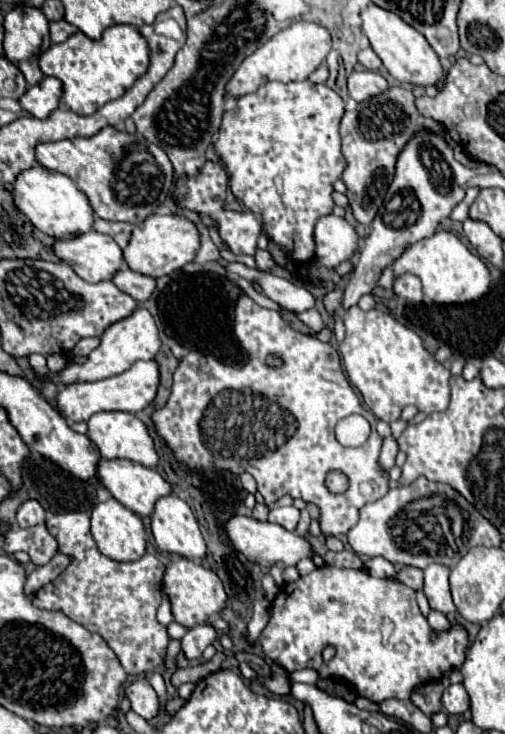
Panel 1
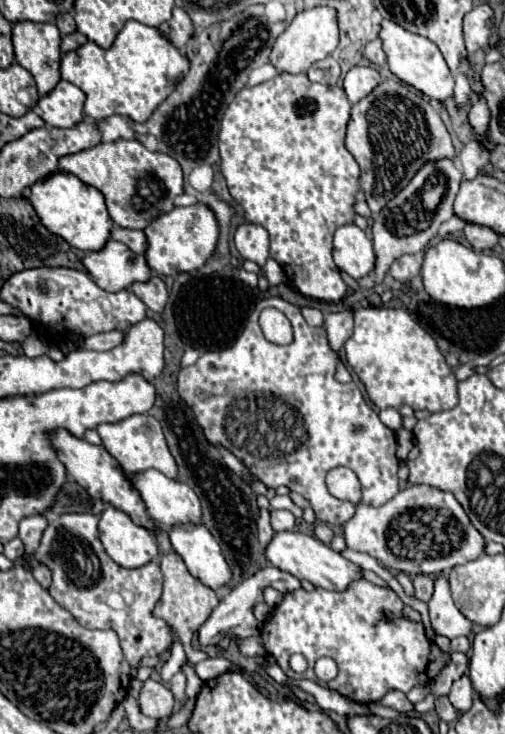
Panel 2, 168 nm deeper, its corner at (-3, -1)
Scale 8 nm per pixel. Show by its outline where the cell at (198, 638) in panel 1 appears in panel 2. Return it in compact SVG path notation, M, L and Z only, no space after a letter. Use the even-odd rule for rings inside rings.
M266 567L266 569L260 569L256 571L254 575L250 575L248 579L244 579L240 585L236 585L222 601L220 605L212 611L212 615L208 617L208 621L200 627L198 635L200 635L200 645L218 645L222 641L222 637L226 635L238 635L238 637L252 637L252 635L258 635L258 621L252 613L252 607L262 601L262 591L266 589L266 585L272 585L274 583L280 583L280 593L288 593L288 591L296 591L300 589L300 581L286 573L286 571L280 571L276 567Z

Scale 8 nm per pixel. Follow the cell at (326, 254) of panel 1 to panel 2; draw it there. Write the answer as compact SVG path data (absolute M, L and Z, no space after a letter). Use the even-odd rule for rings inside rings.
M356 225L338 227L334 233L334 261L354 279L370 275L376 263L372 239Z

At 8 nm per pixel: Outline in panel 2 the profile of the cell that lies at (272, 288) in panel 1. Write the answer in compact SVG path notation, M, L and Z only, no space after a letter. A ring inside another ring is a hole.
M304 307L304 309L302 309L302 315L304 315L304 319L308 321L308 325L312 325L312 327L322 327L322 325L324 325L324 315L322 315L320 309Z

